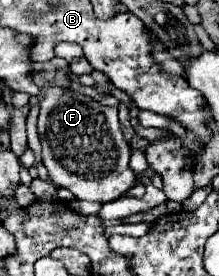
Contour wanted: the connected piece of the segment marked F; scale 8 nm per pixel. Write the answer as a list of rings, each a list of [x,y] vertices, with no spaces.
[[[47,87],[41,89],[39,95],[39,139],[43,145],[43,165],[47,167],[51,179],[59,185],[69,189],[77,199],[83,201],[97,201],[97,203],[109,203],[125,195],[131,187],[137,185],[137,173],[129,167],[131,157],[131,145],[125,141],[121,129],[119,129],[119,117],[117,107],[107,107],[97,103],[95,99],[81,95],[71,89],[61,87]]]

